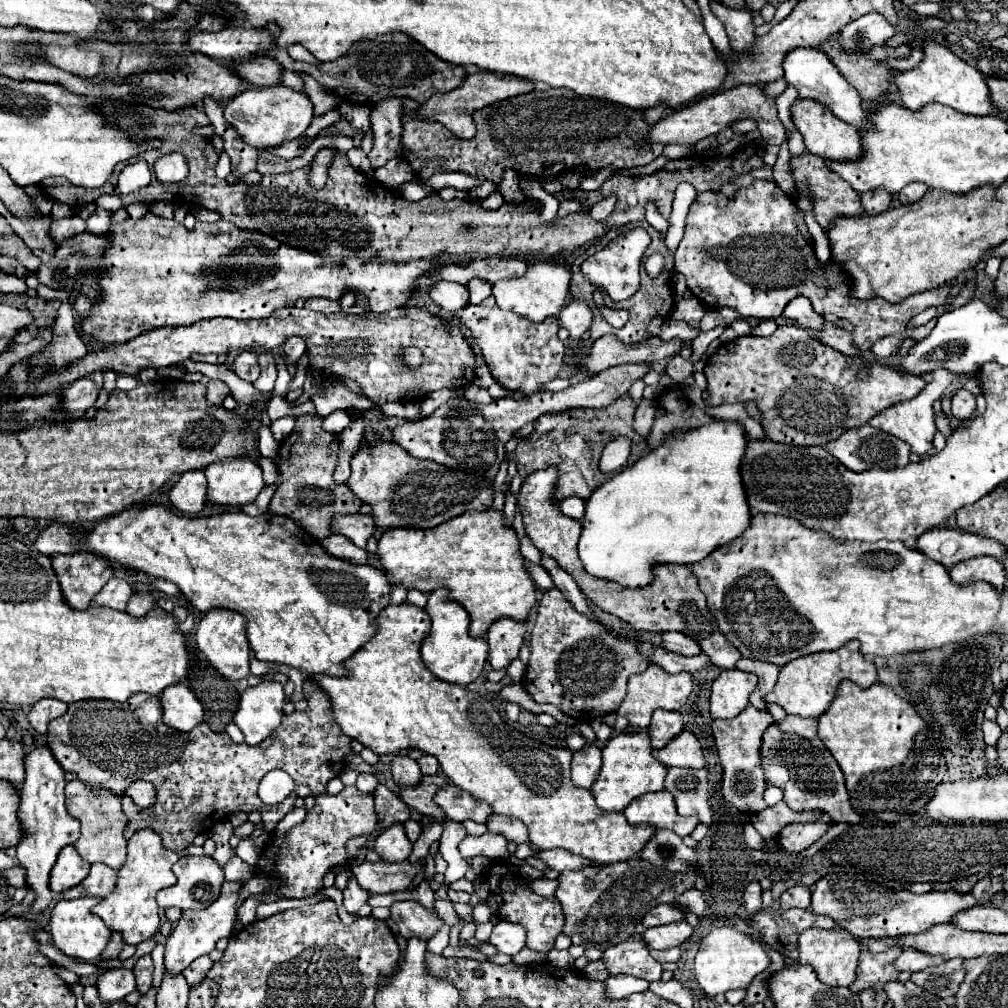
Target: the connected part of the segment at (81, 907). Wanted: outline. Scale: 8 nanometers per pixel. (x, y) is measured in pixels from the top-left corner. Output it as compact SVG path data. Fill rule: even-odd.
M77 898L77 900L61 900L55 904L53 912L51 912L51 938L53 944L63 950L65 954L85 960L85 962L93 962L95 958L101 956L101 952L105 950L109 936L111 936L111 928L97 916L91 912L91 908L99 902L99 898Z

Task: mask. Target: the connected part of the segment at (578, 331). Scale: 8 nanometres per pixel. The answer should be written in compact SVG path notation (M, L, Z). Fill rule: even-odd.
M573 300L559 314L559 324L569 332L569 340L573 340L571 352L577 352L579 350L579 340L581 340L583 332L589 328L591 318L593 318L591 308L583 300Z

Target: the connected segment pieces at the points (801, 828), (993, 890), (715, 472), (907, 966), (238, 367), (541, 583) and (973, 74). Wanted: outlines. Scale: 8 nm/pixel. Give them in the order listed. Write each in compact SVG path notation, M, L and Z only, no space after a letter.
M825 814L819 822L805 822L805 824L789 824L787 830L781 832L781 846L787 852L803 852L811 844L815 844L831 826L831 818Z
M995 876L995 878L983 878L983 880L979 880L979 882L973 886L971 896L975 896L977 900L983 900L983 898L995 896L999 890L1003 890L1003 884L1001 884L999 876Z
M715 420L697 428L681 428L667 434L667 440L651 448L631 468L625 468L601 484L587 500L581 532L579 556L595 578L615 580L625 588L651 582L653 564L695 564L717 546L729 544L751 526L751 508L741 480L741 460L749 444L749 434L741 422Z
M901 952L901 956L895 960L893 966L899 972L919 972L929 966L937 966L941 962L943 962L941 956L923 956L921 952Z
M245 350L241 354L237 354L233 360L231 360L231 368L233 372L247 380L247 382L255 382L259 378L259 364L257 364L257 354L251 352L251 350Z
M525 562L525 564L527 564L527 568L529 568L535 584L537 584L541 590L551 590L551 588L553 588L553 580L551 580L549 572L545 572L541 566L531 564L531 562Z
M931 38L925 42L923 50L925 50L925 58L917 68L899 72L895 76L895 84L899 88L901 100L909 110L917 112L917 110L925 108L927 104L937 102L943 106L951 106L957 112L969 112L975 116L991 114L993 102L991 102L991 94L989 94L987 82L981 72L977 72L973 66L965 64L959 56L955 56L945 46L935 44Z

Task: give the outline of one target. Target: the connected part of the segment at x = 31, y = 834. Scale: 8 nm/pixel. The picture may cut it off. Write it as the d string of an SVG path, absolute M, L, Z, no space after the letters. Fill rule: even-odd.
M37 746L25 754L25 782L21 788L19 822L21 838L17 844L17 860L27 870L27 884L37 892L33 908L43 912L51 904L49 872L63 846L73 844L79 838L79 820L75 820L65 808L65 770L51 754L49 746Z

